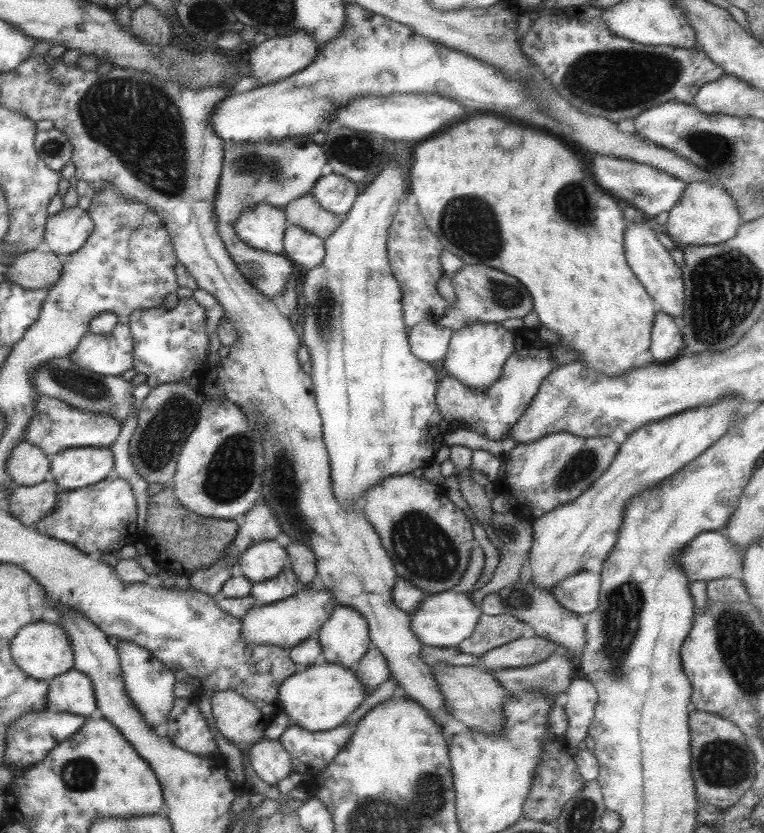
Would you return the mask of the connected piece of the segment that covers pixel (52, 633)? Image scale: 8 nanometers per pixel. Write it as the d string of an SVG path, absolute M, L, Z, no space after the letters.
M42 620L26 624L8 640L8 645L15 666L29 678L47 681L72 669L72 650L67 635L58 624Z

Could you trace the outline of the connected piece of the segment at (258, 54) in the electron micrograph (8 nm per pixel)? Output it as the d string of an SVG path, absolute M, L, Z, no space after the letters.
M297 31L289 36L266 38L263 42L254 45L253 50L249 52L247 85L266 86L303 70L303 67L311 64L319 50L319 46L315 46L315 43L305 31Z

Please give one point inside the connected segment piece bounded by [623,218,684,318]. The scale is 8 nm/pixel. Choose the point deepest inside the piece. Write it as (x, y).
(650, 262)

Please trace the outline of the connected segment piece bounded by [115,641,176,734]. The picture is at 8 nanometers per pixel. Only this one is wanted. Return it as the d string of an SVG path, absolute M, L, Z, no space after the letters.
M116 641L115 645L124 693L137 713L141 715L141 719L162 734L167 715L169 715L169 710L171 710L174 701L173 687L176 680L173 673L143 647L125 641Z

